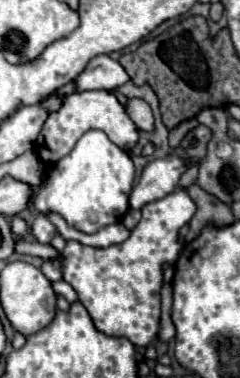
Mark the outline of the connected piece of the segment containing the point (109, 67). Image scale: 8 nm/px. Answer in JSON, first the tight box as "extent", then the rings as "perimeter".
{"extent":[74,55,130,93],"perimeter":[[[96,55],[94,59],[90,59],[86,69],[74,79],[74,85],[76,85],[76,93],[92,91],[92,89],[110,91],[128,81],[130,77],[118,61],[114,61],[110,55]]]}

